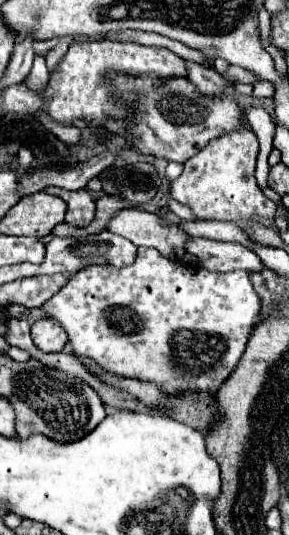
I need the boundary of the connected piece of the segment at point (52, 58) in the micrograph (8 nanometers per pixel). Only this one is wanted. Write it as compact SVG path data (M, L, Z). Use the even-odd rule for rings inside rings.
M61 42L55 50L51 50L51 52L45 56L49 70L53 70L53 66L57 66L57 62L65 56L65 50L67 50L67 48L69 48L69 44L67 44L67 42Z

